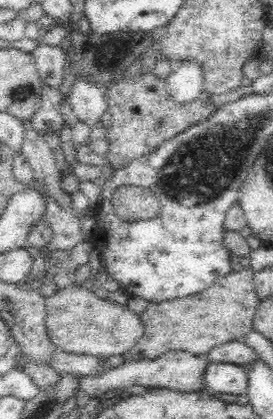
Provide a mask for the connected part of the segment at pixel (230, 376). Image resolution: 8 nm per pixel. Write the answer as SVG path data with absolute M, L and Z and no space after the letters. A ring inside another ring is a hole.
M208 362L205 371L205 385L214 393L231 393L242 395L247 393L248 368L235 363Z

